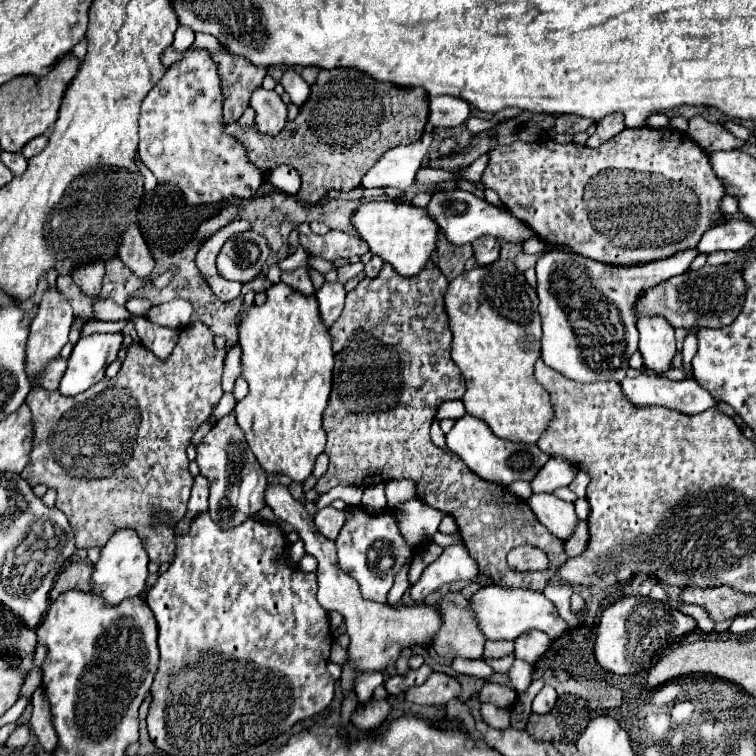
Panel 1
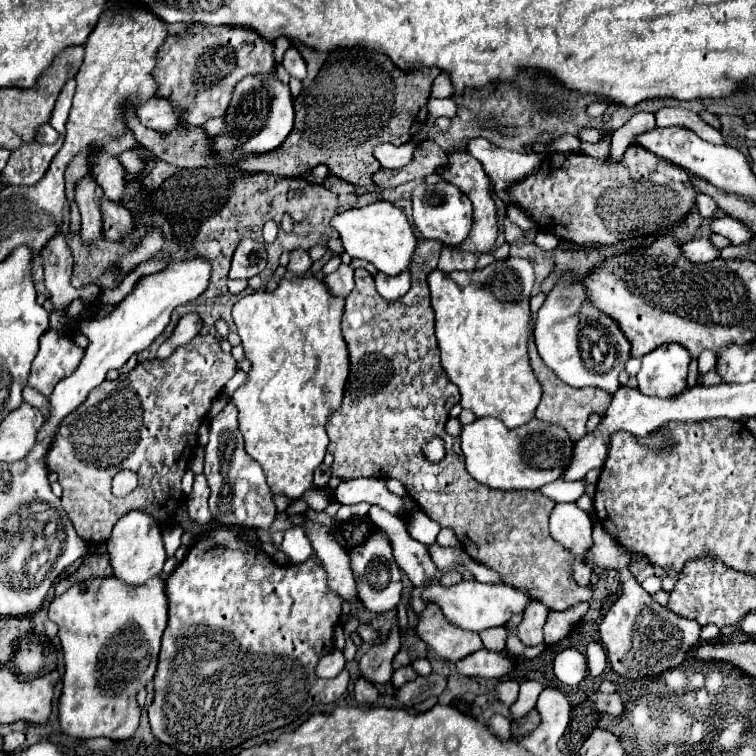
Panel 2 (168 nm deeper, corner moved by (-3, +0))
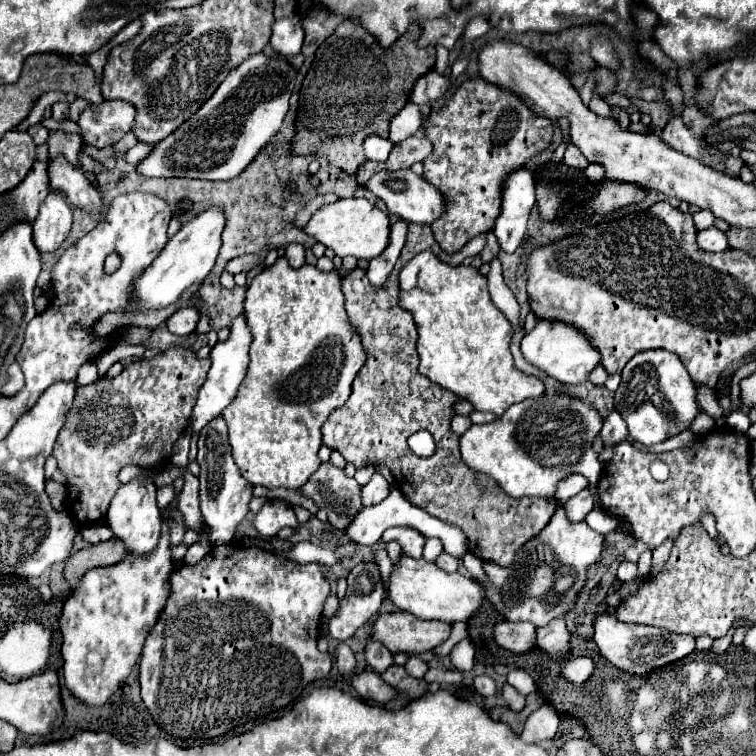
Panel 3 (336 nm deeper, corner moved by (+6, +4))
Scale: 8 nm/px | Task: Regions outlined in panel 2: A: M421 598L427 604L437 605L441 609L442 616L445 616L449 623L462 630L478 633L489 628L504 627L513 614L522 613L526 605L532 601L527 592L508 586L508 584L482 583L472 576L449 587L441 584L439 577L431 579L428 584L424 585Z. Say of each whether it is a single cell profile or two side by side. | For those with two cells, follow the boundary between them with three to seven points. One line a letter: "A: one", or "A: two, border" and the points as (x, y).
A: one

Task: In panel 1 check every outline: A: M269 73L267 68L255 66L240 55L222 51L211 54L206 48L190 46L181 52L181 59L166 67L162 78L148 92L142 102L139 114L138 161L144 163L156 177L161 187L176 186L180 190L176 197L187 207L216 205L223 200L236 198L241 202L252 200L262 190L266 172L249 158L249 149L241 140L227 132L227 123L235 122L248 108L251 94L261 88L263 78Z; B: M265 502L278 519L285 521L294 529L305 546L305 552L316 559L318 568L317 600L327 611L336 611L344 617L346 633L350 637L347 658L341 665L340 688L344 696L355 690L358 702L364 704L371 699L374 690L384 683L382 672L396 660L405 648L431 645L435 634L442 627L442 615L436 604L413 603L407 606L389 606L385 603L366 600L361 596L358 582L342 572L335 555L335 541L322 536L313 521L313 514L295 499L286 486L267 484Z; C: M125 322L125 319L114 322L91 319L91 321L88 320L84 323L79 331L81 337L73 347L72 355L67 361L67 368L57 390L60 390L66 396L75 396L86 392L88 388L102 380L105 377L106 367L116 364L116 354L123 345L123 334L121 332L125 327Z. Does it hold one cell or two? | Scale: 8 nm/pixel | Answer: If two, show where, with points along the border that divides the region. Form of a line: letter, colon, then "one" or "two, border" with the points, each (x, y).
A: two, border (211, 54), (221, 78), (223, 112), (227, 122)
B: two, border (381, 673), (379, 671), (360, 673), (355, 679), (355, 689)
C: two, border (120, 333), (118, 331), (115, 333), (94, 332), (81, 337)

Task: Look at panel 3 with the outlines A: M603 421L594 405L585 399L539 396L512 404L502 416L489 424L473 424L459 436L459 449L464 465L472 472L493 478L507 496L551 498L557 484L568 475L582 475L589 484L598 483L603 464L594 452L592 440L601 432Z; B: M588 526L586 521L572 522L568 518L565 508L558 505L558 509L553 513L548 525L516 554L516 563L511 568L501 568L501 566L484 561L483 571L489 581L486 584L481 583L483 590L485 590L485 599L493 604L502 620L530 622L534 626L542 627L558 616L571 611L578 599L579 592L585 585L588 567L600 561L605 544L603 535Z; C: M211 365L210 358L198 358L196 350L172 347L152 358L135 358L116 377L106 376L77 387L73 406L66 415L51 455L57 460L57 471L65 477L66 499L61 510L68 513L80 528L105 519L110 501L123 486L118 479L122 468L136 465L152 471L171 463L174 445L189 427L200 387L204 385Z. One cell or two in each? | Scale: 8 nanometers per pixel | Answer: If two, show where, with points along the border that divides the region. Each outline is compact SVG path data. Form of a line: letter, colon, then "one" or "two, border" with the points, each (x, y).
A: one
B: one
C: one

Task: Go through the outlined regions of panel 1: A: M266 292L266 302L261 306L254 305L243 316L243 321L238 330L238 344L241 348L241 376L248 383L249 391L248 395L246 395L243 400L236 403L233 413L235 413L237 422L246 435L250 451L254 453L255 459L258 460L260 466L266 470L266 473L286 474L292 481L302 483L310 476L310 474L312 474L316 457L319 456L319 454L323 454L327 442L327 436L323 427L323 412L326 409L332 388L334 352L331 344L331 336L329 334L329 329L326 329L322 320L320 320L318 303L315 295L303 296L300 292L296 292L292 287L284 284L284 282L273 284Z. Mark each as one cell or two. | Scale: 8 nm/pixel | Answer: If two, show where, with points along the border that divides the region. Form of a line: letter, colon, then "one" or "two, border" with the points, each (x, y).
A: one

